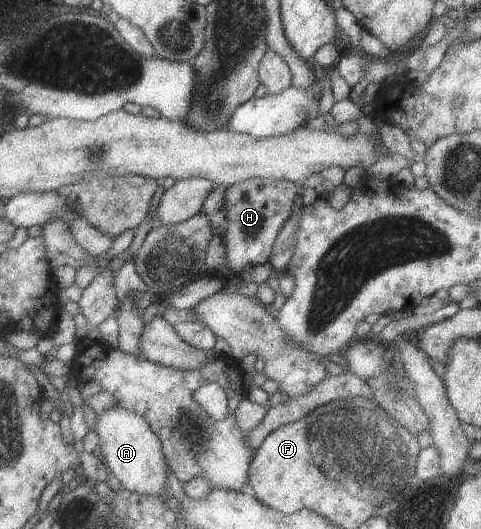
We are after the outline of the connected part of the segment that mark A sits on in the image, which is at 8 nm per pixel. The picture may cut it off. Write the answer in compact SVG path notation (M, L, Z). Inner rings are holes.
M113 405L95 417L92 431L97 435L102 463L107 472L112 472L118 479L122 488L129 492L154 496L164 503L172 500L164 493L164 489L168 489L167 485L164 488L166 463L159 439L141 415Z

